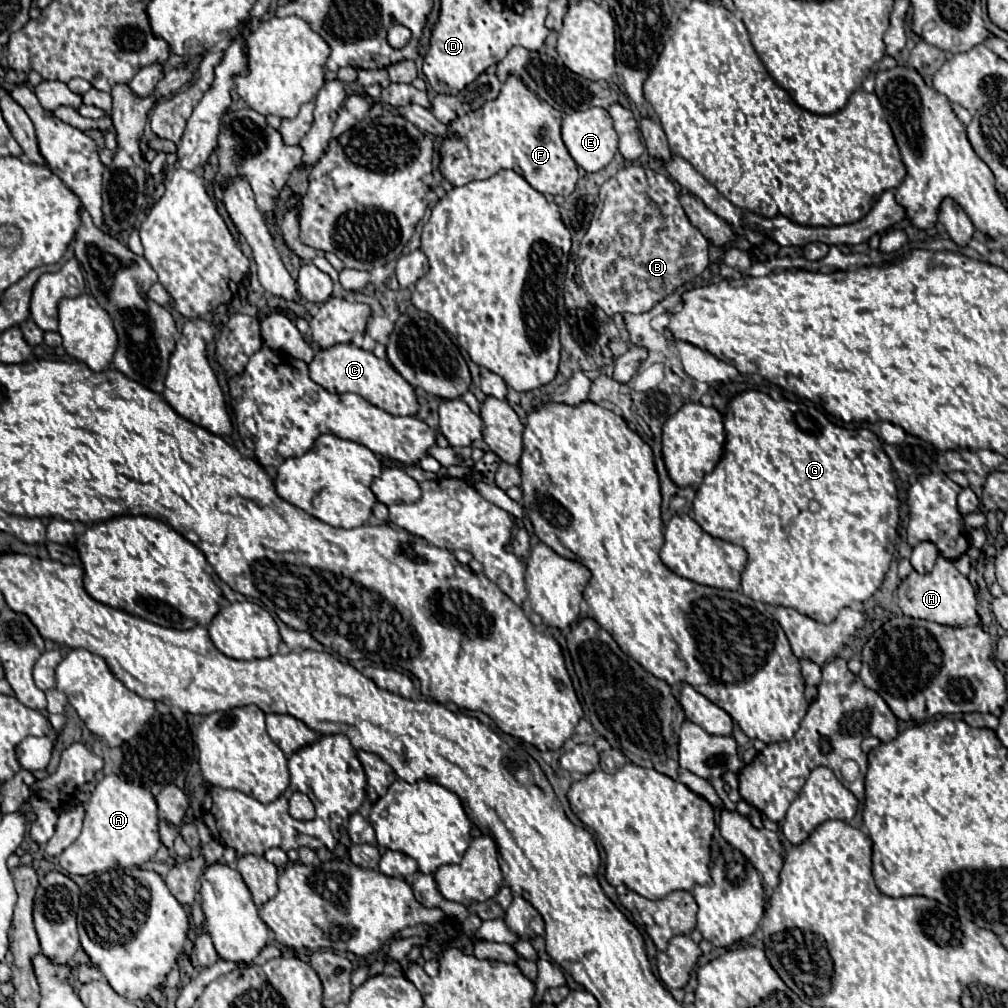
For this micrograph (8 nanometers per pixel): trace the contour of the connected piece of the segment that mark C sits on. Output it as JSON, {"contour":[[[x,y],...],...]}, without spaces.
{"contour":[[[338,344],[328,350],[316,352],[316,356],[308,368],[310,368],[310,378],[326,390],[330,390],[332,382],[334,382],[334,390],[338,394],[354,392],[354,394],[362,396],[366,402],[370,402],[390,414],[416,416],[416,412],[418,412],[418,398],[416,398],[414,388],[392,368],[392,364],[388,360],[376,358],[372,352],[366,352],[354,344]]]}

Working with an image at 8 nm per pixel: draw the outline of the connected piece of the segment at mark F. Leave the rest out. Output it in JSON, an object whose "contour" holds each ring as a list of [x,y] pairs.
{"contour":[[[510,76],[496,100],[448,124],[462,140],[444,140],[440,148],[440,170],[444,170],[448,182],[464,186],[472,180],[486,180],[502,168],[512,168],[542,194],[570,196],[578,182],[578,170],[560,138],[560,124],[562,114],[558,110],[542,102],[518,76]]]}

